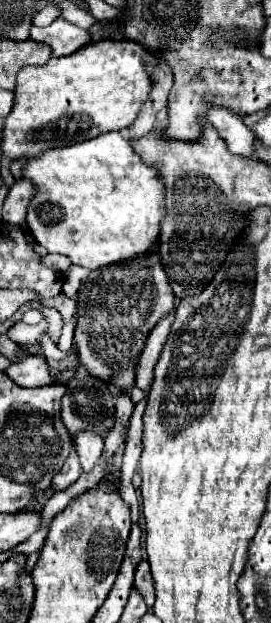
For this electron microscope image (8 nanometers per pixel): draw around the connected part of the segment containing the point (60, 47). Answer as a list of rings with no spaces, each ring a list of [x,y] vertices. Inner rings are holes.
[[[57,18],[53,20],[49,26],[45,28],[37,28],[37,26],[31,26],[29,30],[29,38],[41,42],[41,44],[47,44],[51,46],[53,50],[53,56],[65,56],[65,54],[71,54],[75,50],[79,50],[81,46],[89,44],[91,42],[91,34],[63,18]]]

